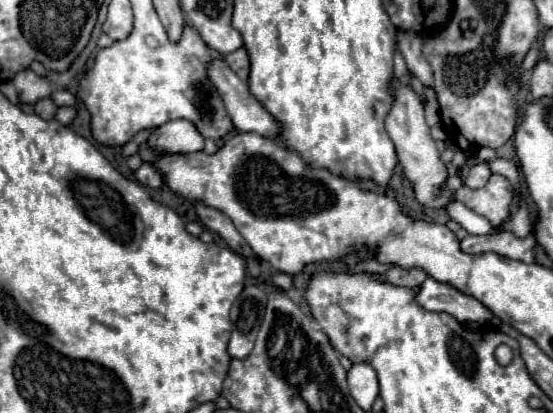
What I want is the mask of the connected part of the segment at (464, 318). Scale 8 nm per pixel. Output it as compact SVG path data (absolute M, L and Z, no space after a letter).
M428 278L420 286L420 294L416 296L416 300L426 310L448 312L448 314L456 316L460 322L480 322L480 324L486 324L494 316L476 298L472 298L468 294L462 294L454 286L444 284L444 282L438 282L434 278Z

